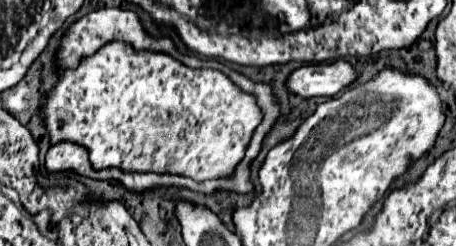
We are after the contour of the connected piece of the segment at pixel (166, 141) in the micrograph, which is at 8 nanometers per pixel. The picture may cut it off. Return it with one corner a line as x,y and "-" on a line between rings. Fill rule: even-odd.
107,44
105,48
101,48
101,52
93,54
89,60
81,60
81,64
75,70
65,70
63,78
47,94
47,100
41,108
41,114
45,118
45,126
49,130
51,144
61,142
61,140
69,140
69,142
77,142
77,144
85,146
89,150
89,160
91,160
93,168
97,168
97,170
107,168
107,166
119,166
125,172
129,172
129,170
135,170
135,172
145,172
145,170
177,172
177,174
191,176
193,180
209,180
209,178
231,176
233,168
237,166
237,162
245,154
245,148
249,144
249,138
251,138
253,130
261,122
261,112
259,112
253,96
241,92
223,72
217,72
217,70
191,70
191,68
185,68
181,62
177,62
171,56
165,56
165,54
129,52
129,48
125,48
125,44

